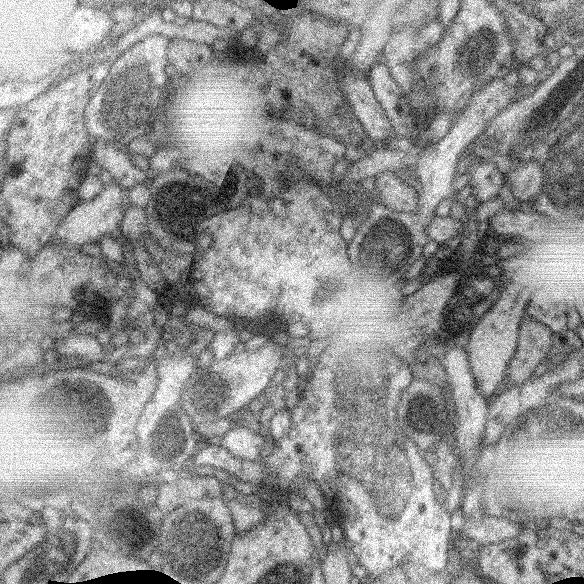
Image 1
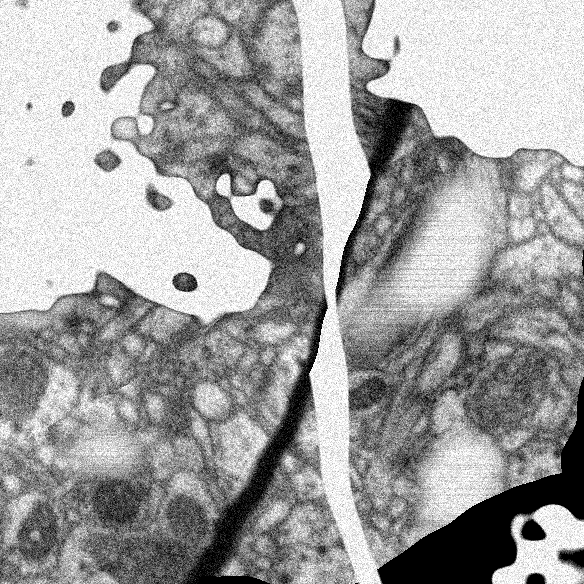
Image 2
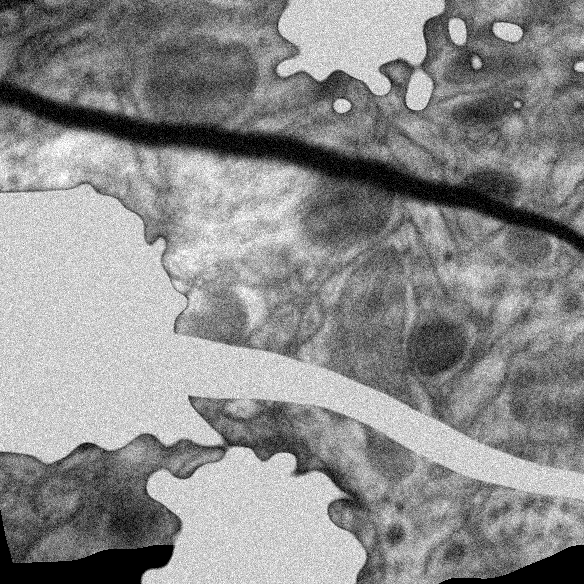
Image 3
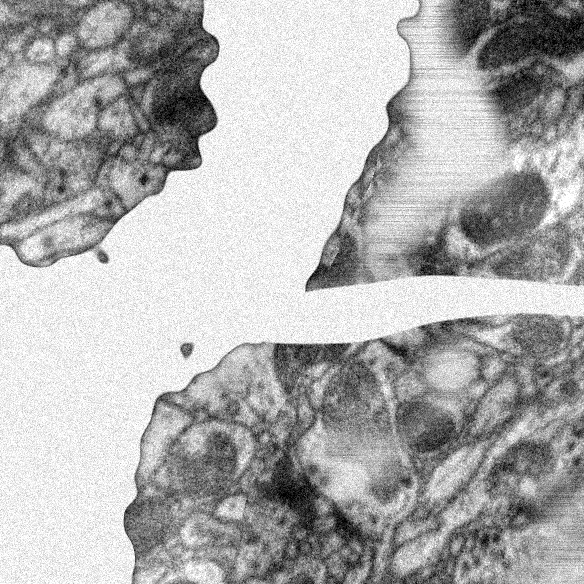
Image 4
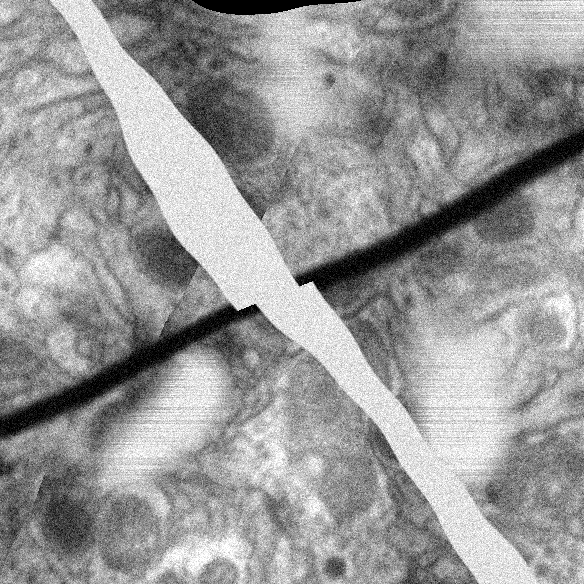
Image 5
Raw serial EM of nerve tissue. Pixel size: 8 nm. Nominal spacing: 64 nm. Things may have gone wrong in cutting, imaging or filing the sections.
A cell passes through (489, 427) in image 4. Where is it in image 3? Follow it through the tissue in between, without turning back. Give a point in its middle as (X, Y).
(513, 300)

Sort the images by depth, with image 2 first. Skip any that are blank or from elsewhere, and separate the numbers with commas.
2, 1, 5, 3, 4

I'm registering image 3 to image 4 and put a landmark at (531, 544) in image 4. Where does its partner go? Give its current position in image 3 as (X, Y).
(573, 460)

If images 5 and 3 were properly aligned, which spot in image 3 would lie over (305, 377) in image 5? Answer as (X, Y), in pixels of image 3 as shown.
(357, 289)

